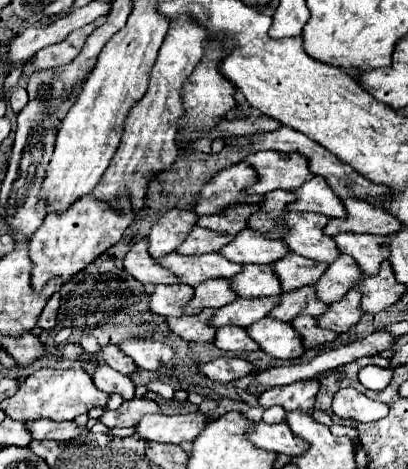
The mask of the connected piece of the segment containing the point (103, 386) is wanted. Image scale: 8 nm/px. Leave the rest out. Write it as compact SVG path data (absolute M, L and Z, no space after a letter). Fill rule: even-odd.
M96 360L94 362L94 374L92 374L92 380L96 384L98 390L106 392L106 394L122 394L126 400L134 398L134 392L136 392L136 386L132 382L132 378L128 374L122 374L114 368L110 368L104 360Z

